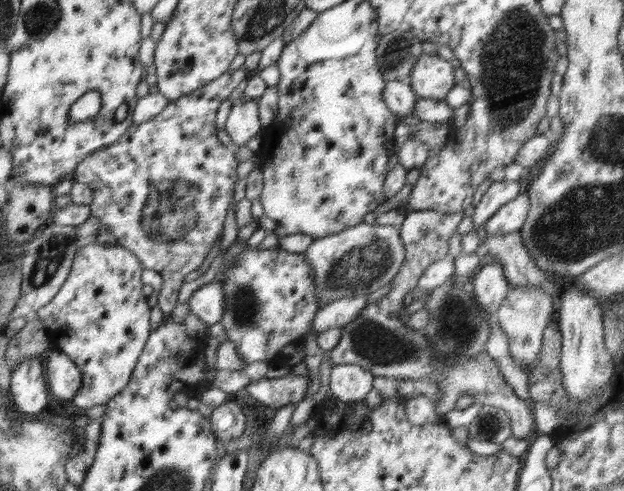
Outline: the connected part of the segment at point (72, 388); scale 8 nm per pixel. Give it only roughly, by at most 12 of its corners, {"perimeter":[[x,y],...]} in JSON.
{"perimeter":[[56,348],[44,374],[57,399],[72,399],[81,370]]}

